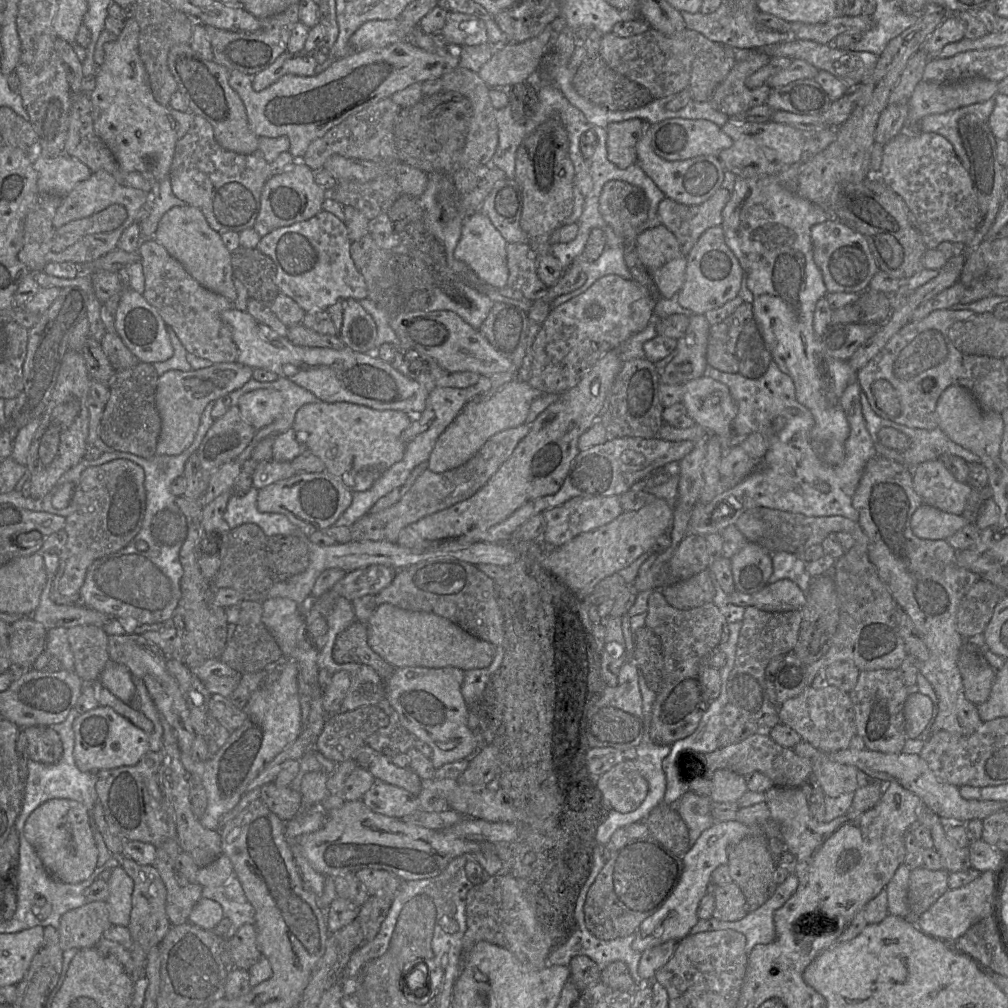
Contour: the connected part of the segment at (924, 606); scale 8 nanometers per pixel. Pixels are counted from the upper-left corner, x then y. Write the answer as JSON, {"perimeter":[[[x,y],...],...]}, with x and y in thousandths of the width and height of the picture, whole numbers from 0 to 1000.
{"perimeter":[[[868,451],[857,463],[845,500],[861,533],[863,557],[921,643],[922,652],[912,657],[912,667],[924,679],[931,694],[931,708],[923,730],[933,725],[951,729],[966,727],[975,715],[969,699],[956,688],[949,660],[956,633],[949,625],[948,609],[952,596],[971,570],[949,560],[949,547],[938,536],[914,535],[905,528],[905,511],[915,500],[906,484],[906,465]]]}

